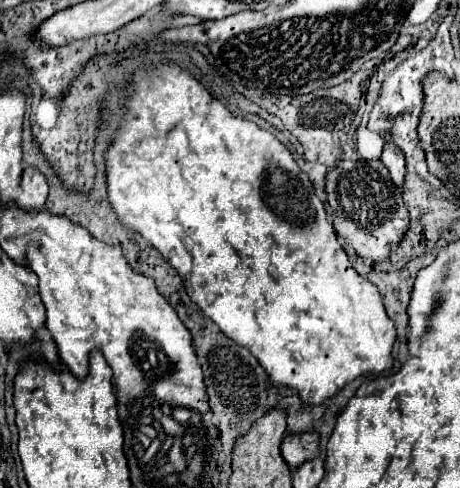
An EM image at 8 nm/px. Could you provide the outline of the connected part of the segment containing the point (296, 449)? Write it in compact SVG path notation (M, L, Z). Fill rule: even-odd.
M301 433L301 435L285 437L285 441L281 445L281 453L283 453L283 459L287 461L289 469L295 471L301 463L317 457L317 447L319 447L317 433Z

